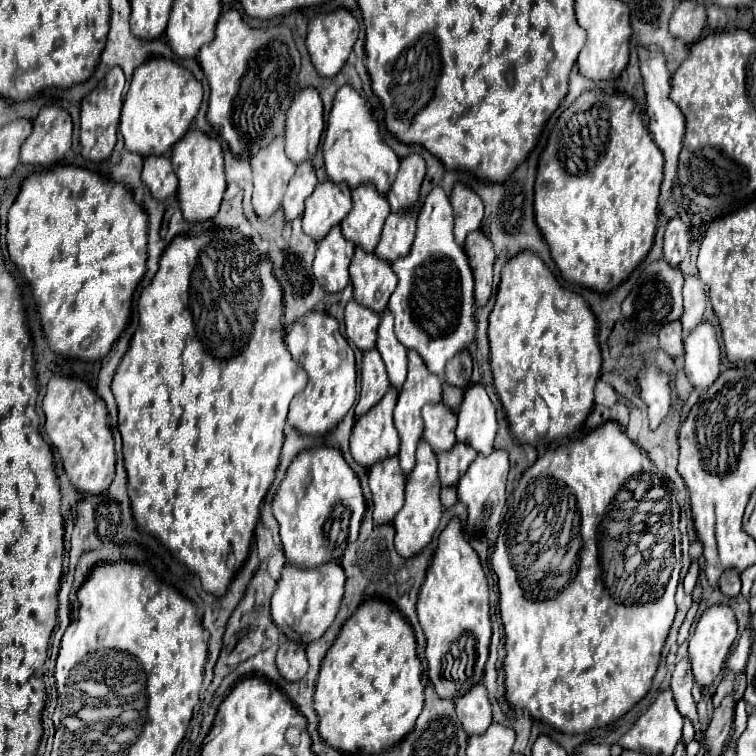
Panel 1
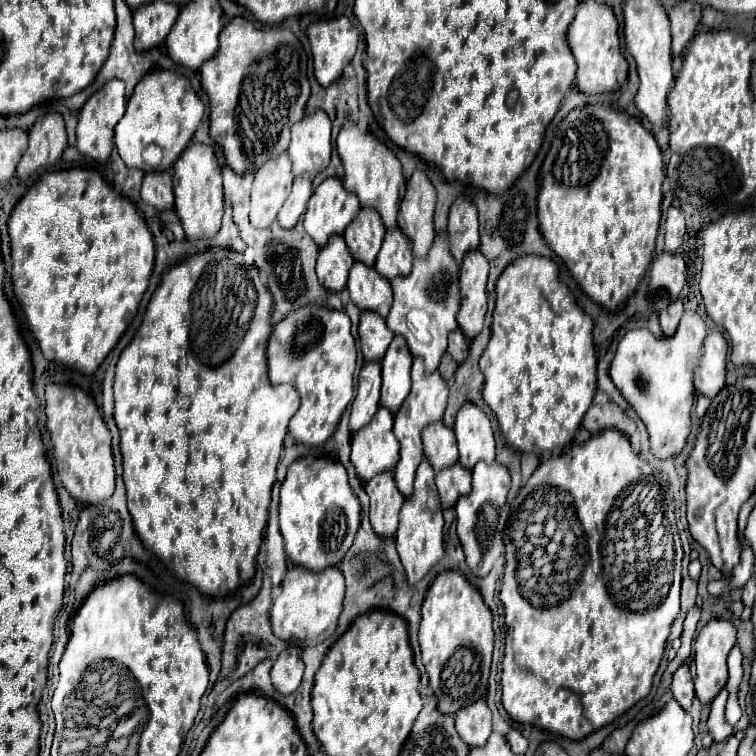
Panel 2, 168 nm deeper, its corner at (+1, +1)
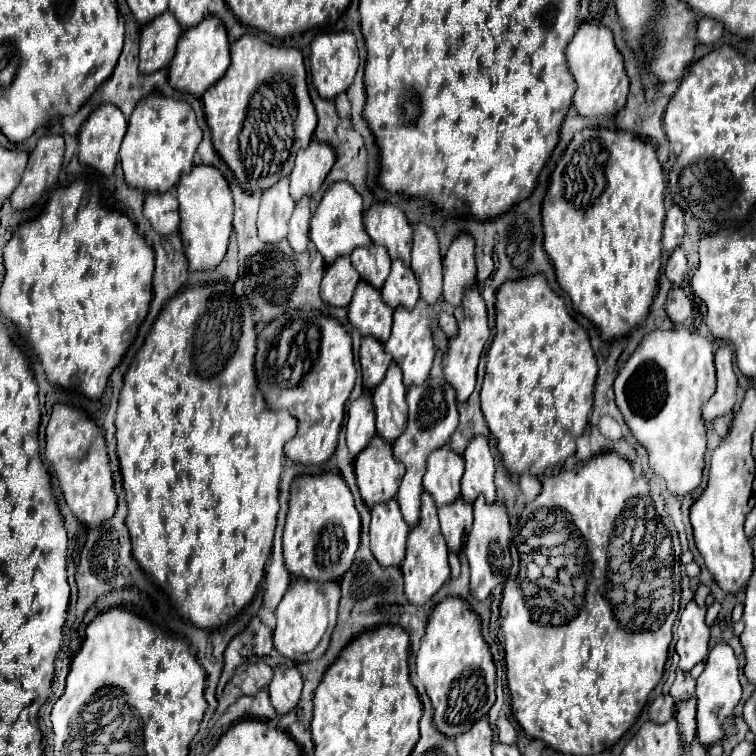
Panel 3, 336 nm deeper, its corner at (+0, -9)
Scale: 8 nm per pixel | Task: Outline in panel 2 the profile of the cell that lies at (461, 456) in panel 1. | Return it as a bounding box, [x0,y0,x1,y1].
[435,464,471,508]

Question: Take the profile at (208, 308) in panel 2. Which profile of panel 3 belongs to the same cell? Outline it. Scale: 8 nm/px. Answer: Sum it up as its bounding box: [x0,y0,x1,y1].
[116,282,298,630]

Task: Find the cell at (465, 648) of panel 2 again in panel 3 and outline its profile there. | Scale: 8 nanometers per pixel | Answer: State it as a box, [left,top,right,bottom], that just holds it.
[416,596,496,736]

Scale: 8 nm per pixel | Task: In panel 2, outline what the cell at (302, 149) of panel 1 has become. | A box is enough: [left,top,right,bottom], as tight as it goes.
[287,110,331,174]

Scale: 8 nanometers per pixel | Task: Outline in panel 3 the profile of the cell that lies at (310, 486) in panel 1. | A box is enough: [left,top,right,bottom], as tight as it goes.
[284,472,360,582]

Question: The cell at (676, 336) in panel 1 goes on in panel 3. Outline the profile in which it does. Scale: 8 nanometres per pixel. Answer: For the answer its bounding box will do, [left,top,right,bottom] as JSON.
[666,288,692,326]

